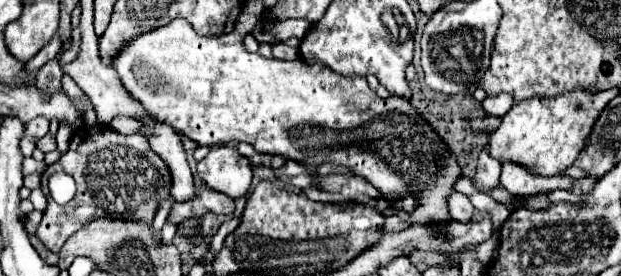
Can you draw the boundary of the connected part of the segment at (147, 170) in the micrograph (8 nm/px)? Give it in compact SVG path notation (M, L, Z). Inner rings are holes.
M83 125L81 129L77 129L77 133L73 133L69 151L41 175L41 189L47 195L49 205L43 211L43 221L37 229L37 237L47 249L59 253L63 243L75 231L97 217L151 223L159 209L159 203L169 197L169 185L169 167L161 161L161 157L157 157L157 153L151 151L147 139L141 133L119 135L105 125L93 129ZM57 171L65 171L77 181L77 197L67 207L57 205L47 189L47 177Z

